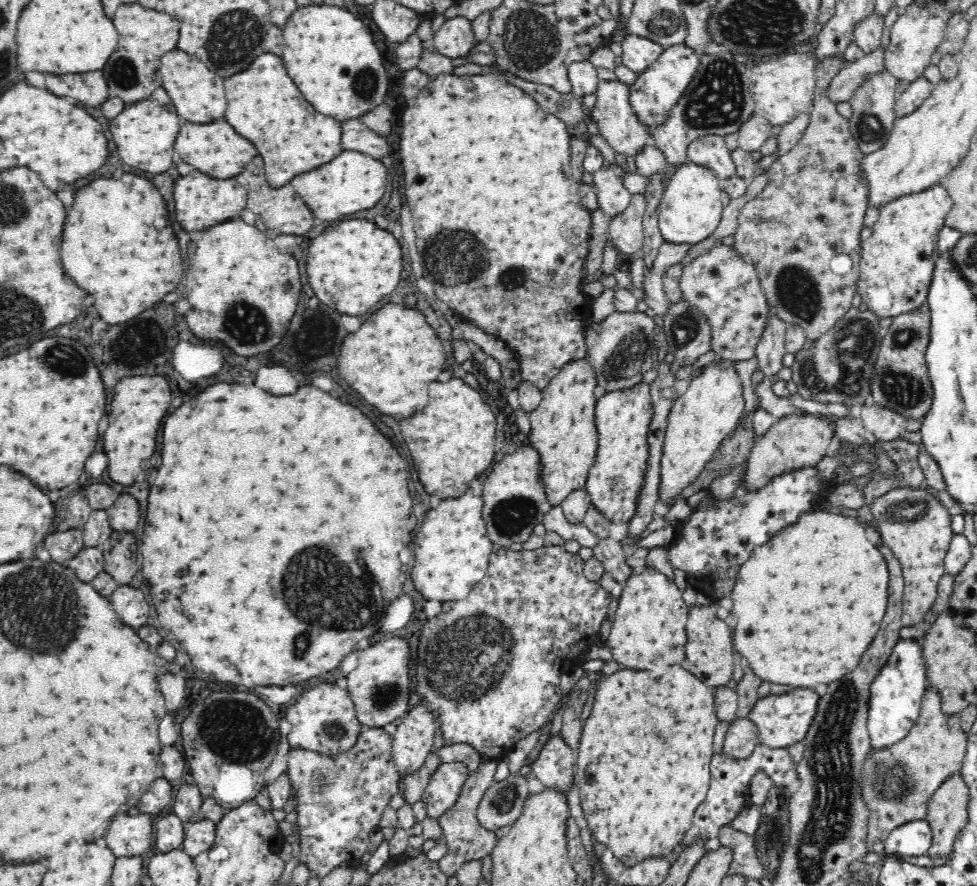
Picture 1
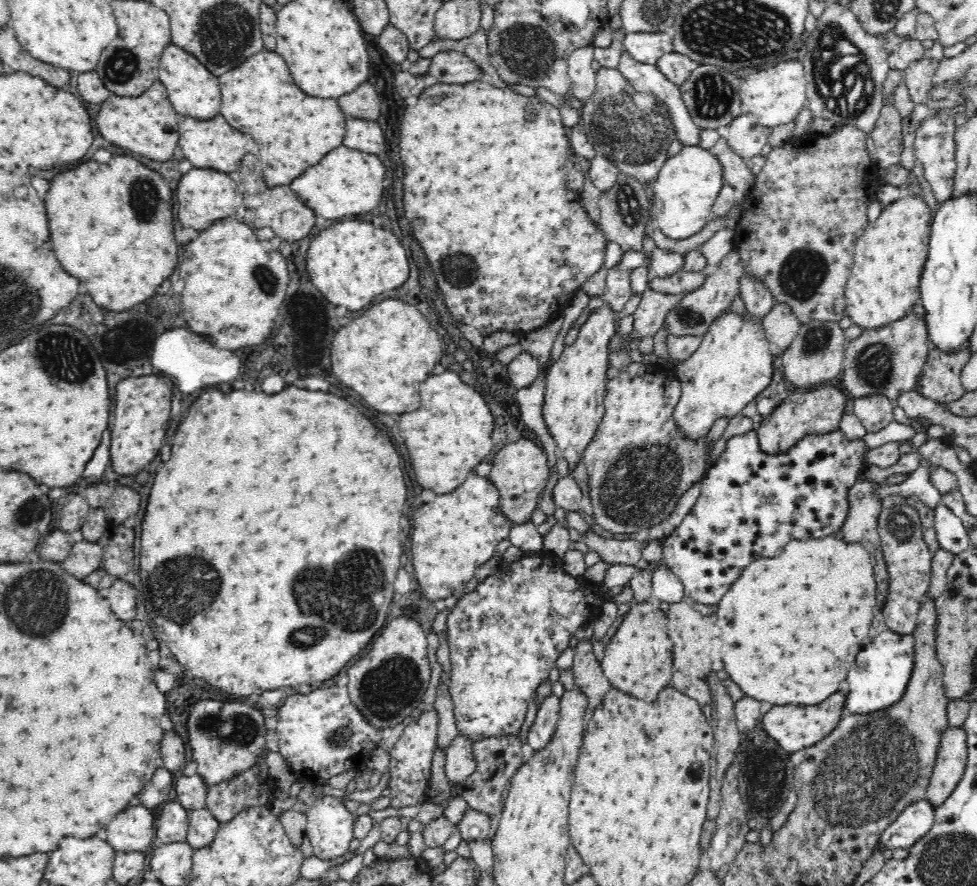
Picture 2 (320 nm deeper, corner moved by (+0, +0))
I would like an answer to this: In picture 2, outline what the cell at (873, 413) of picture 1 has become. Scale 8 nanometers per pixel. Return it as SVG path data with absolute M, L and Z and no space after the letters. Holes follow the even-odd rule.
M881 394L853 398L852 404L853 413L860 419L867 433L879 432L894 420L894 404Z

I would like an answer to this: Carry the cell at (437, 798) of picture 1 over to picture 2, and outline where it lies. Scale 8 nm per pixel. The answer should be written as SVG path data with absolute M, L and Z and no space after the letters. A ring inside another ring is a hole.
M465 736L454 738L454 742L446 748L446 778L451 784L460 786L466 778L476 770L476 760L471 753L472 740Z

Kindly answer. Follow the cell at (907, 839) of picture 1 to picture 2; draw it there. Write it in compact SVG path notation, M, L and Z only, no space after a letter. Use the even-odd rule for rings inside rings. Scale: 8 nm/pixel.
M927 800L908 806L894 822L884 830L880 845L884 848L908 848L920 842L934 824L935 810Z

